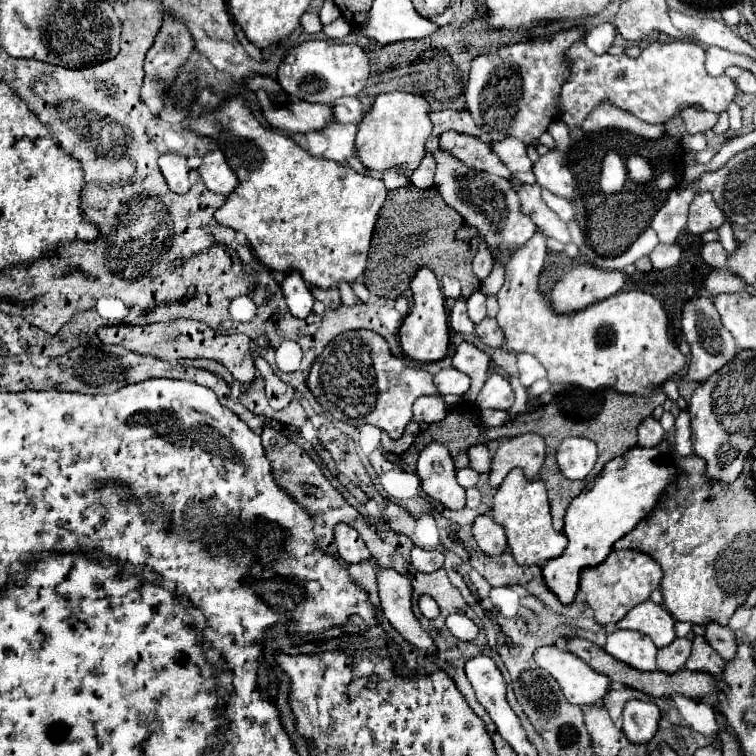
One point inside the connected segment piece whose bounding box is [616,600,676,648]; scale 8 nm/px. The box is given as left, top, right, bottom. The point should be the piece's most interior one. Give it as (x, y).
(651, 619)

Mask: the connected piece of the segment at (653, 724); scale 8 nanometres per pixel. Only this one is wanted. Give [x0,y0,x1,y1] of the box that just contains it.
[624,700,660,744]

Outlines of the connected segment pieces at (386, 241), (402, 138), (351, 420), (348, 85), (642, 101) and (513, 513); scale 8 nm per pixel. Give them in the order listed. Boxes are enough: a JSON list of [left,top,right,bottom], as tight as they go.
[[364,184,480,300],[356,90,432,176],[308,330,438,438],[278,40,370,106],[560,40,738,126],[492,470,568,566]]

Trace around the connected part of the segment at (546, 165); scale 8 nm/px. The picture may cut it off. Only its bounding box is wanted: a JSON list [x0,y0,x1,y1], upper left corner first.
[534,150,576,200]

